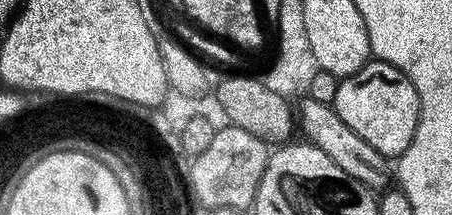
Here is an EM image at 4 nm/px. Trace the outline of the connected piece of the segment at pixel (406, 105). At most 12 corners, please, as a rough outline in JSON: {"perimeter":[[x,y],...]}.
{"perimeter":[[376,60],[338,81],[332,105],[390,160],[411,144],[415,84]]}

